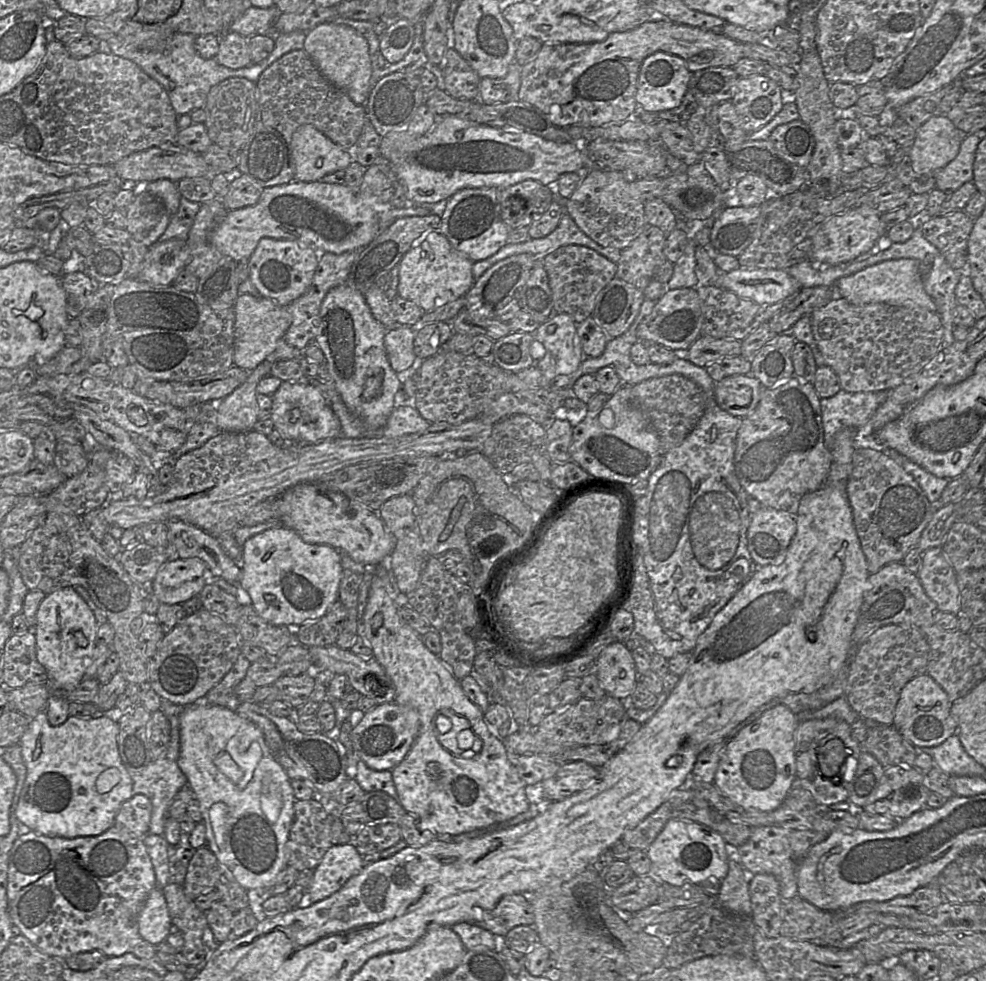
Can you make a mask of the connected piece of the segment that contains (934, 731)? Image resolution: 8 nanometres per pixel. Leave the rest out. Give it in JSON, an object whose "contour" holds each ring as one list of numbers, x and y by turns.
{"contour":[[924,674,913,678,901,690,895,707,893,726,915,748,930,748,957,734,957,722,950,713,951,702,933,678]]}

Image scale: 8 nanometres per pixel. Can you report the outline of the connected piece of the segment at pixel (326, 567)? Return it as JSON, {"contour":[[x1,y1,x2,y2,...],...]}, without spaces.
{"contour":[[285,526,269,528,242,546,241,577,237,583,257,614,276,626,300,626,321,618,338,600,341,551,326,544,309,544]]}

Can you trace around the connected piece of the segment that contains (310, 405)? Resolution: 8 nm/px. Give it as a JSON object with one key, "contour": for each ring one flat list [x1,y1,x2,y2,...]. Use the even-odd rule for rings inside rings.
{"contour":[[283,381,272,396,271,420,288,444,315,444,341,435,338,416,328,405,321,391,311,384]]}

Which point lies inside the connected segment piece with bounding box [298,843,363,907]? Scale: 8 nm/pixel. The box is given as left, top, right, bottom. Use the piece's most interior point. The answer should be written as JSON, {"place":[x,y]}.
{"place":[340,862]}

